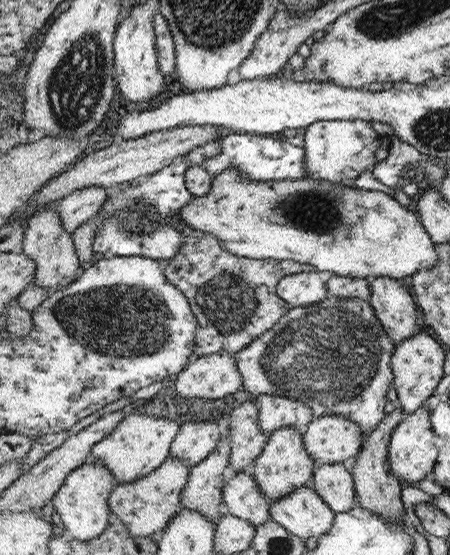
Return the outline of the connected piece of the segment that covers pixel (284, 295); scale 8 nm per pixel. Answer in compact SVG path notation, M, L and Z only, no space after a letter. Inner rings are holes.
M316 270L303 271L283 278L277 287L278 296L290 307L317 303L329 295L326 277Z

